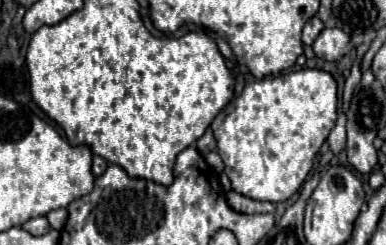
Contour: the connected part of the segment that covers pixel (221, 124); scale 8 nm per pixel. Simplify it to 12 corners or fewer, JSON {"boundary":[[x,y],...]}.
{"boundary":[[323,70],[247,84],[213,120],[235,192],[285,202],[337,120]]}

